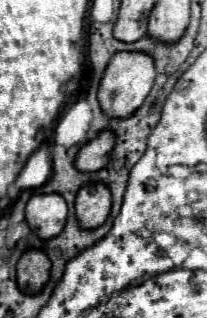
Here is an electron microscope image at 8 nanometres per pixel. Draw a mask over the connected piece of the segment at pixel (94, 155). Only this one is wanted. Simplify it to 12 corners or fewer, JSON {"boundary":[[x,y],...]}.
{"boundary":[[102,130],[86,142],[76,168],[96,172],[108,164],[114,132]]}

